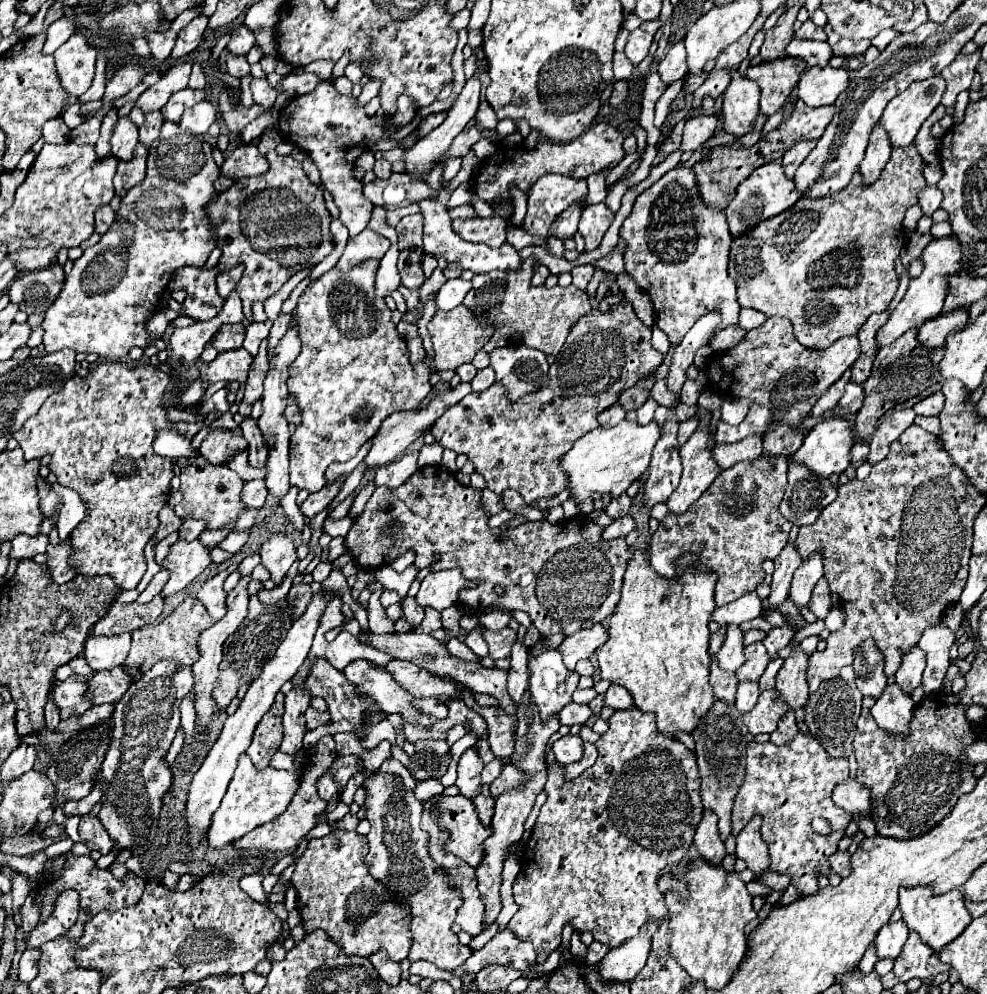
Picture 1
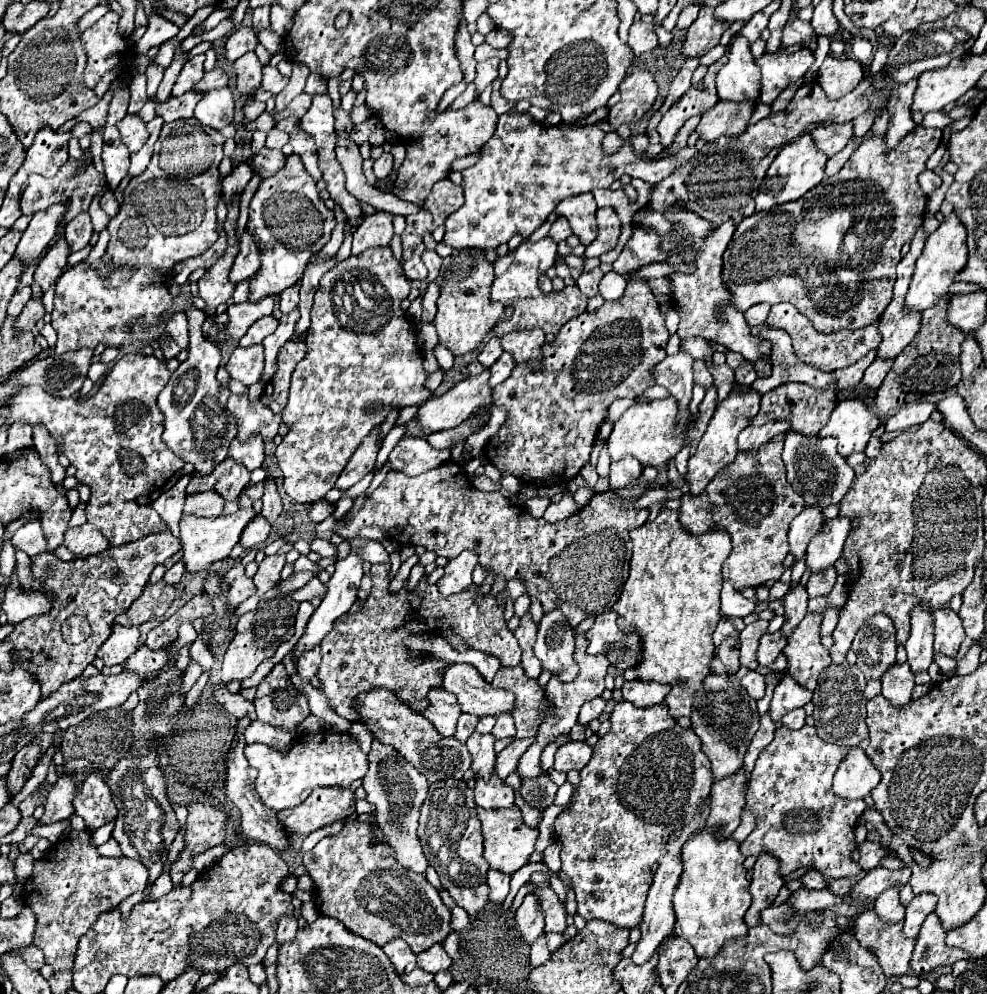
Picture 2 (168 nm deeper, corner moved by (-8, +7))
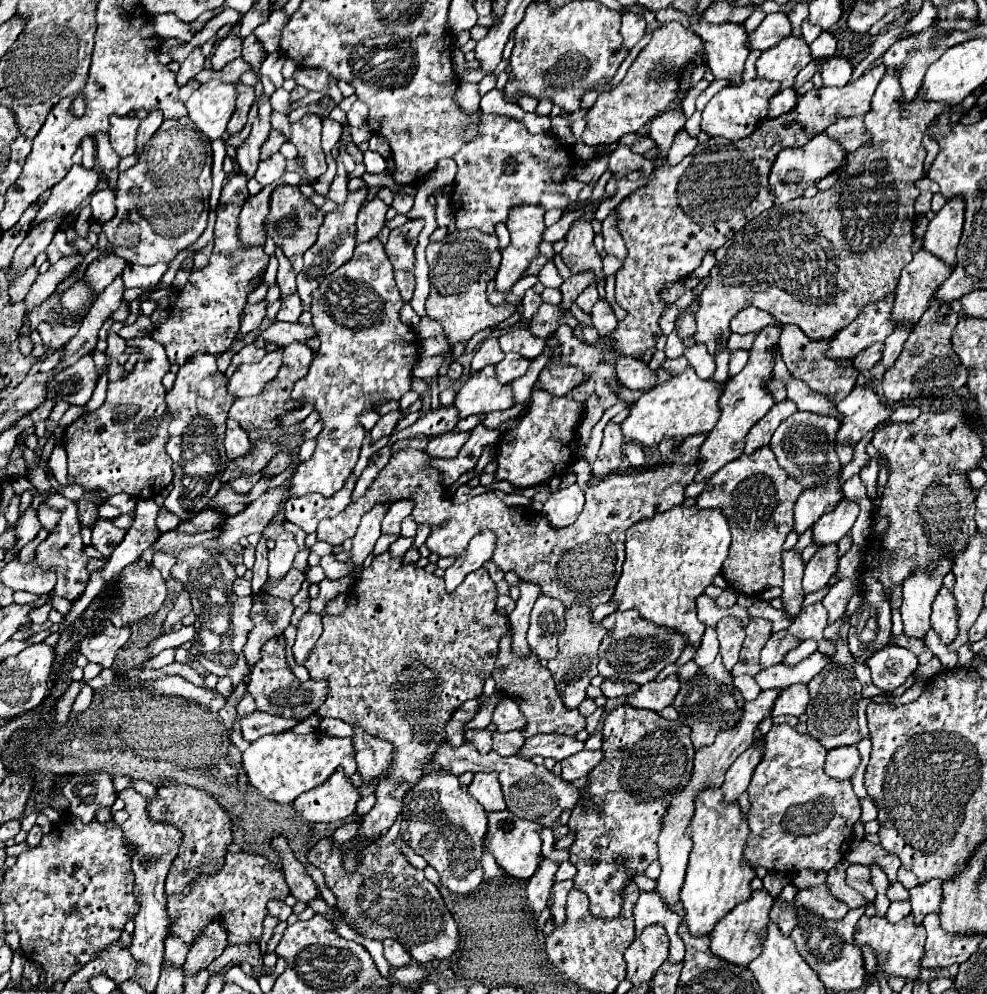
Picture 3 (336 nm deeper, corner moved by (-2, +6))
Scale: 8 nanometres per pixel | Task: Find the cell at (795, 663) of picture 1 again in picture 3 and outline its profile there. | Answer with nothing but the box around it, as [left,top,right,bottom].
[788,603,832,653]

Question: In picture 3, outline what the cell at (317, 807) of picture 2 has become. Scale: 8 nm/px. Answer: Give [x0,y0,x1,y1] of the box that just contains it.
[292,769,358,823]

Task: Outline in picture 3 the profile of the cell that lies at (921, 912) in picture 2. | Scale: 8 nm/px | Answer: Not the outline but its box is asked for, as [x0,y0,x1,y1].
[910,881,942,925]

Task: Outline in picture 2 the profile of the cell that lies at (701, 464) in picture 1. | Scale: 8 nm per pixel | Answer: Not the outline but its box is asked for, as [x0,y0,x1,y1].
[686,386,762,494]

